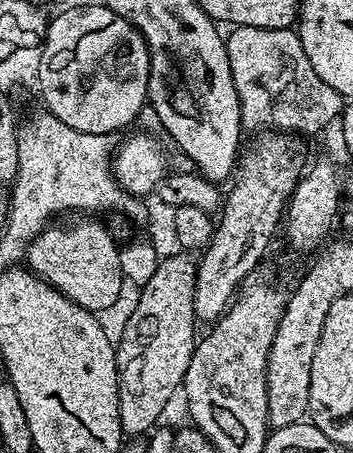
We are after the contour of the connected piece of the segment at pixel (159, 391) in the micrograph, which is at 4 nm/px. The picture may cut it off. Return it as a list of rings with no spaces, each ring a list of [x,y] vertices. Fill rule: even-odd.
[[[177,254],[159,260],[156,273],[141,288],[140,297],[122,329],[120,341],[117,340],[116,343],[118,408],[123,434],[128,437],[145,436],[157,426],[160,411],[168,403],[170,395],[185,382],[188,364],[194,352],[198,337],[198,320],[194,307],[197,262],[193,258]]]

